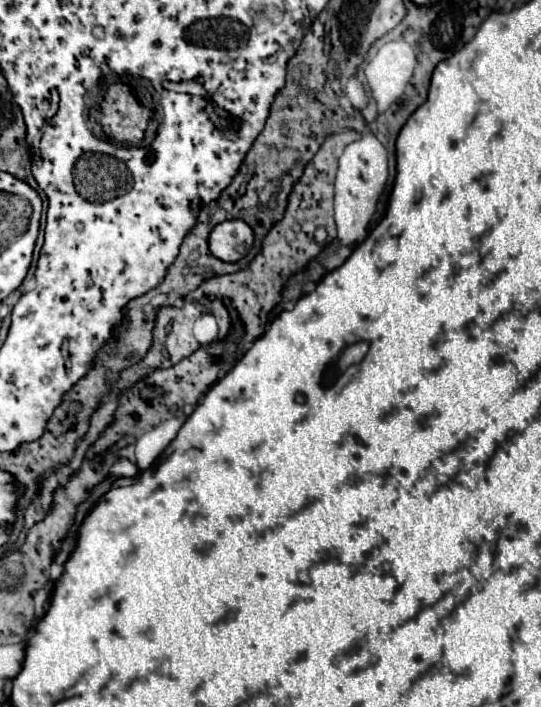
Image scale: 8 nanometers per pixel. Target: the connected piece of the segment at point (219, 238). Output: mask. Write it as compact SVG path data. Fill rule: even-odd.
M240 219L224 221L214 227L214 233L210 233L210 251L214 257L236 263L248 253L254 245L254 233L250 225L246 225Z

